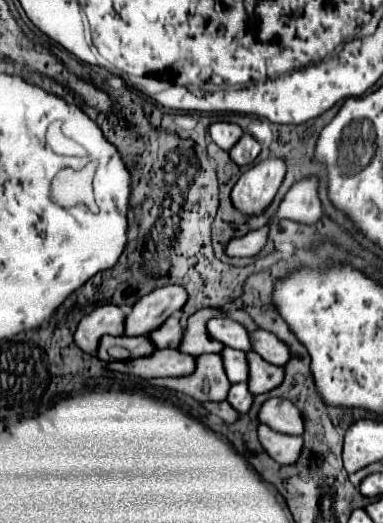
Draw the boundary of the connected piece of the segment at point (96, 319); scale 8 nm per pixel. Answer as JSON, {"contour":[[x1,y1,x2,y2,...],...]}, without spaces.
{"contour":[[113,304,99,306,79,322,75,336,73,336,75,344,83,352,95,352,101,336,105,334,121,336,123,334,123,322,125,322,125,314,121,308]]}

